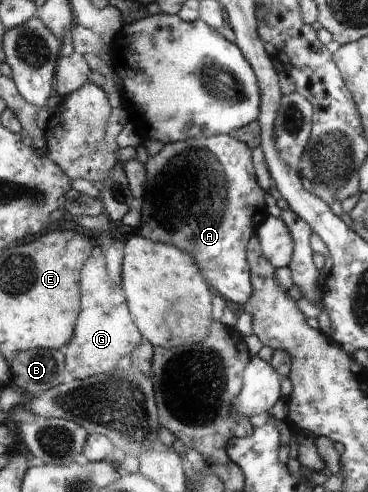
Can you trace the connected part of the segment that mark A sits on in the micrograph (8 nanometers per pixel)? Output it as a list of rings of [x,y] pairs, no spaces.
[[[230,134],[190,138],[170,142],[145,163],[146,183],[141,207],[142,223],[138,235],[164,244],[172,244],[188,252],[209,281],[210,287],[232,303],[243,305],[252,293],[250,270],[246,263],[246,243],[254,229],[269,216],[264,205],[264,190],[256,181],[252,163],[252,148]]]

